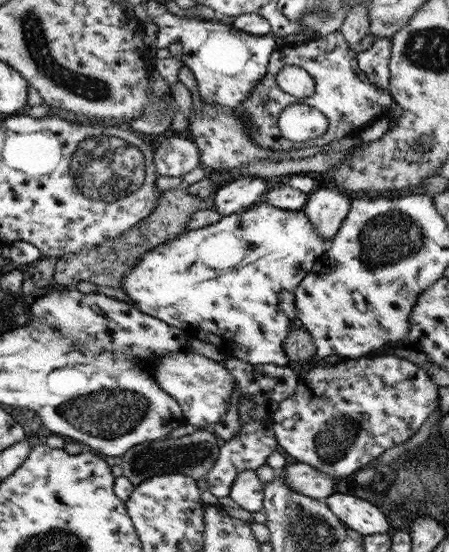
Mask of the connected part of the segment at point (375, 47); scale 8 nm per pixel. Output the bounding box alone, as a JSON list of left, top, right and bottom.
[355,35,390,91]

